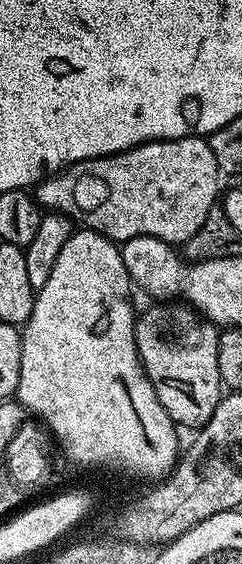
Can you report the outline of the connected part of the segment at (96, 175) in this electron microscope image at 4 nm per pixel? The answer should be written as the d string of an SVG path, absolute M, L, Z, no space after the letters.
M182 137L172 141L146 141L136 149L114 153L112 157L79 161L52 176L44 177L34 186L33 196L44 210L64 213L72 222L82 222L86 228L116 243L134 237L156 237L168 243L184 243L197 234L210 209L217 205L221 193L219 177L221 170L217 159L213 159L210 144L202 137Z

